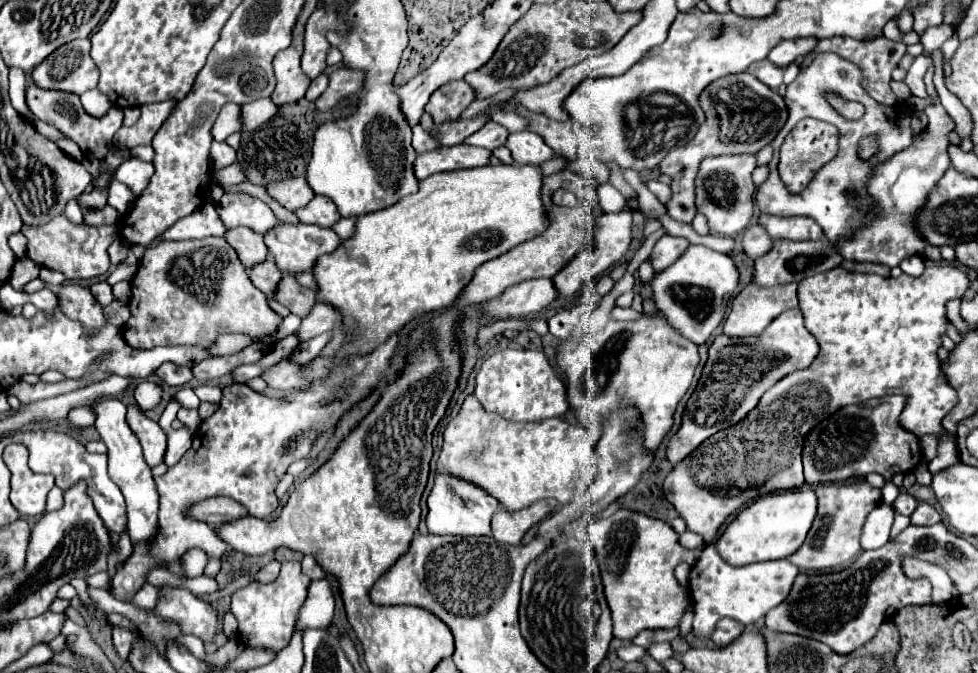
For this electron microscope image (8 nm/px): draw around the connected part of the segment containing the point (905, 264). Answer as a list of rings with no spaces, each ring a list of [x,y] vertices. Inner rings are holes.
[[[911,256],[911,258],[905,258],[901,264],[901,270],[905,274],[911,274],[911,276],[921,276],[921,272],[925,270],[925,262],[921,256]]]

